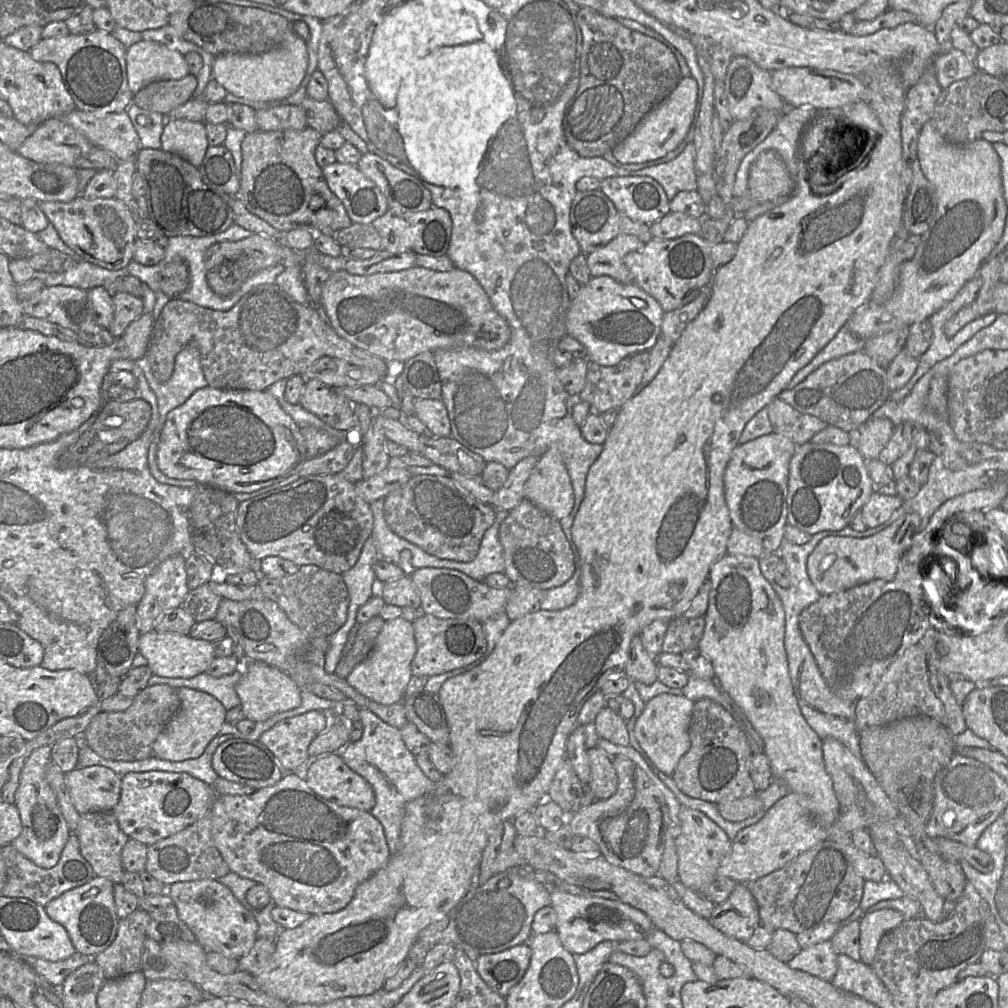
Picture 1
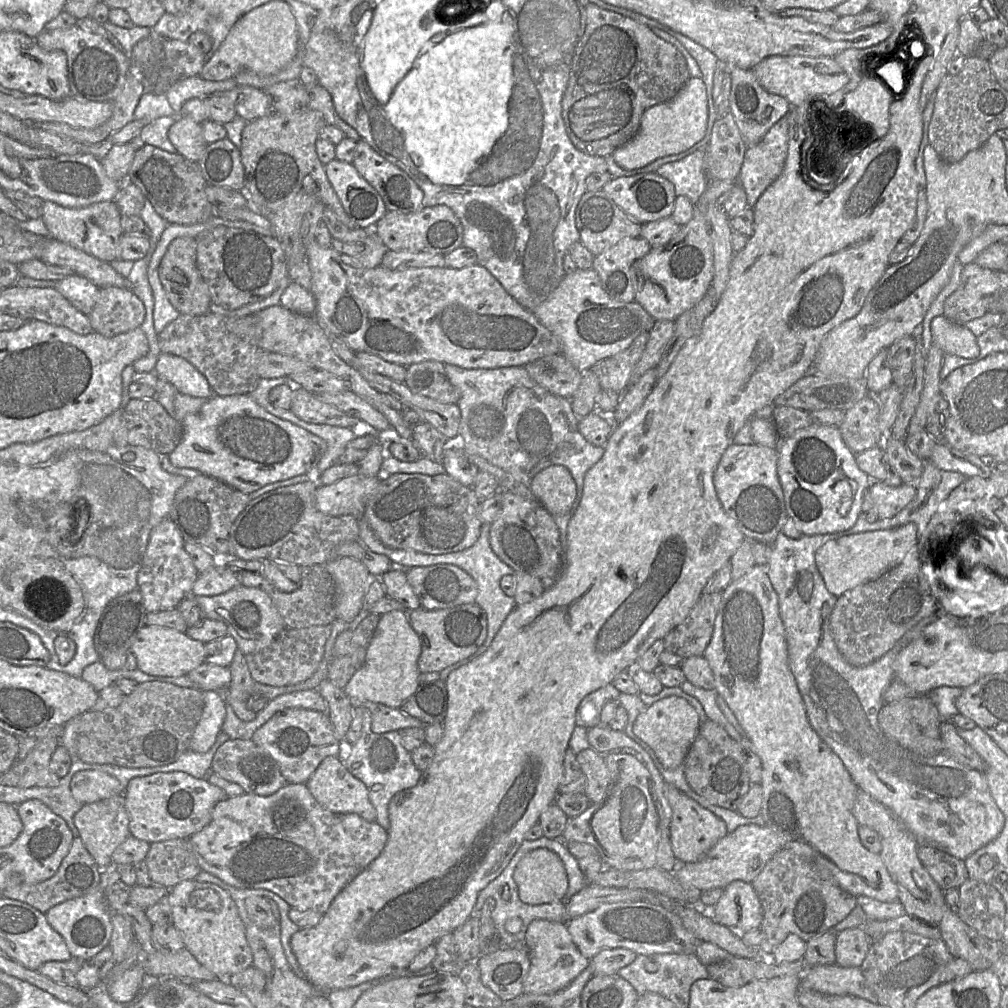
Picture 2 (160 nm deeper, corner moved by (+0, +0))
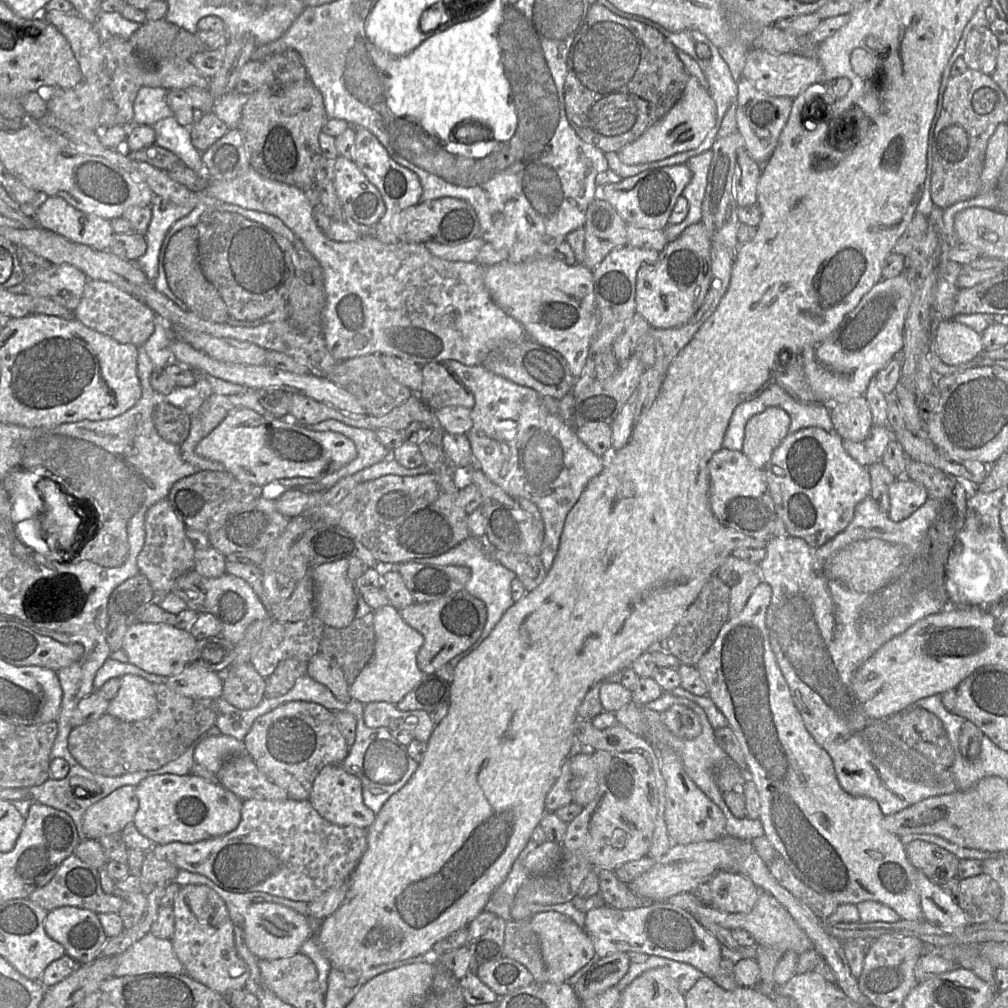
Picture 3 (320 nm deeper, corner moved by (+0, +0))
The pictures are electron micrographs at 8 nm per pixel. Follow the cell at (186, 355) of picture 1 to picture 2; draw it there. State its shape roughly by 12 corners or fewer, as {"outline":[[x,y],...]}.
{"outline":[[161,353],[153,371],[178,393],[214,394],[206,377],[184,358]]}

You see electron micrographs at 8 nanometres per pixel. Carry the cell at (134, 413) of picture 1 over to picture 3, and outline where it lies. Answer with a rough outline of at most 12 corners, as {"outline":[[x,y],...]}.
{"outline":[[163,400],[153,422],[161,438],[181,445],[191,415]]}

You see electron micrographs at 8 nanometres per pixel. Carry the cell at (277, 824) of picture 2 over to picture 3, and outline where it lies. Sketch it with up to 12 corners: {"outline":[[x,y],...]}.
{"outline":[[243,800],[233,831],[153,845],[234,893],[311,903],[348,880],[366,829],[309,800]]}

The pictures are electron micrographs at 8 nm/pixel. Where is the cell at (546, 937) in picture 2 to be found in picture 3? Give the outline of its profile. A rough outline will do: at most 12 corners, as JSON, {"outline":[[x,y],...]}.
{"outline":[[555,911],[529,921],[546,983],[566,982],[594,957],[591,938]]}

